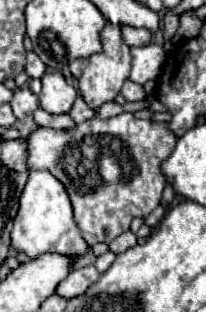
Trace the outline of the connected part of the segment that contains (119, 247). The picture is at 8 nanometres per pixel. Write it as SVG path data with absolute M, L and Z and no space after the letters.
M126 232L126 234L120 234L108 248L110 248L114 254L122 254L122 252L126 252L128 248L132 248L136 242L138 242L136 236L134 236L132 232Z

